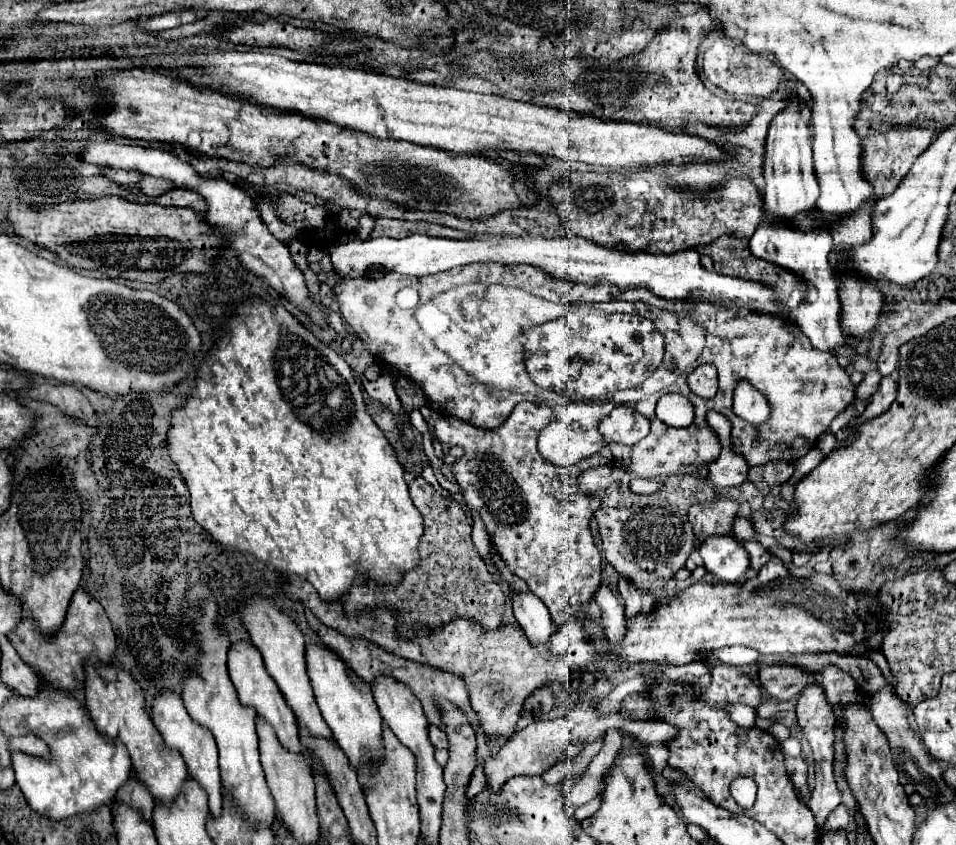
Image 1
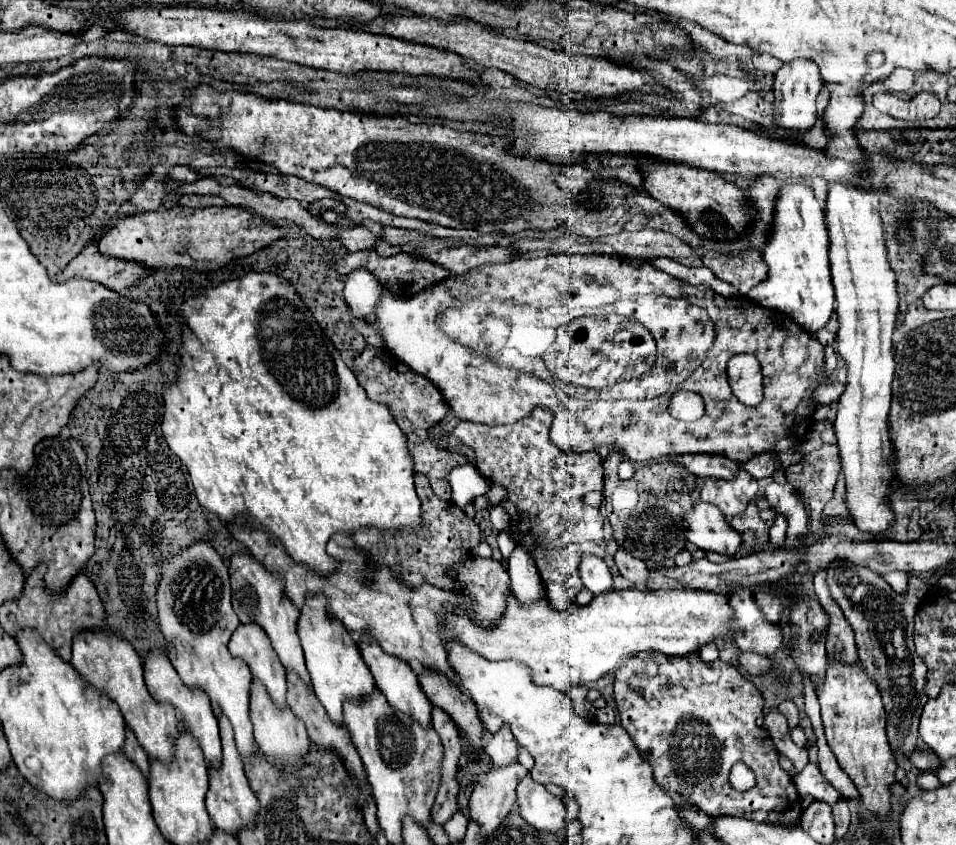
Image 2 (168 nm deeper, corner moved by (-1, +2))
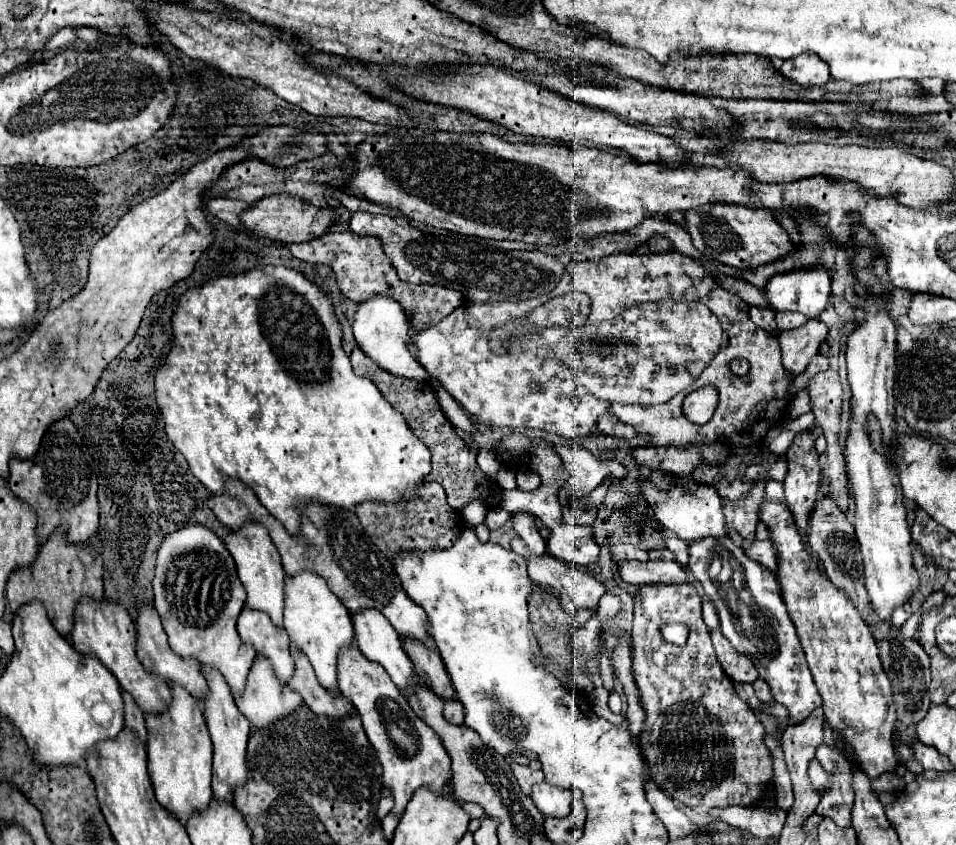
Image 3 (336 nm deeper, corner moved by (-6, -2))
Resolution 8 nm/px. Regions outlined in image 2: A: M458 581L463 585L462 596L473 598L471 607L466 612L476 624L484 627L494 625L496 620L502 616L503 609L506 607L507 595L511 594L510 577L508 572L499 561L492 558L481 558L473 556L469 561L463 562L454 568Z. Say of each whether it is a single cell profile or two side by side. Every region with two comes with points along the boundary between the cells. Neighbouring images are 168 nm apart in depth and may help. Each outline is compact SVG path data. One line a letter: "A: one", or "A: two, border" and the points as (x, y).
A: one

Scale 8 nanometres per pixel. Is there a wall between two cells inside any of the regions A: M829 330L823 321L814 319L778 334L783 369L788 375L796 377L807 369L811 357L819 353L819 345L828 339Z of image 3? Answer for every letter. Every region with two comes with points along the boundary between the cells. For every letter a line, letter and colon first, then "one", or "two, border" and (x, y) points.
A: one

